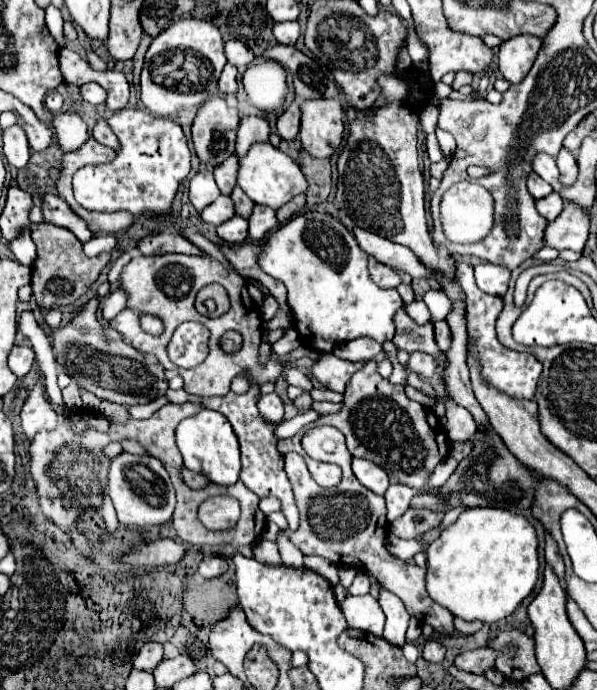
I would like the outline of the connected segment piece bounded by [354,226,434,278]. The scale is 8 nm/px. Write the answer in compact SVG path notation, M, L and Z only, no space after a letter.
M354 226L354 236L360 244L360 248L374 256L378 262L398 270L398 272L408 272L412 278L426 278L426 276L434 276L432 270L426 270L418 258L414 256L414 252L406 246L400 246L396 242L390 242L378 234L372 234L370 230L358 228Z

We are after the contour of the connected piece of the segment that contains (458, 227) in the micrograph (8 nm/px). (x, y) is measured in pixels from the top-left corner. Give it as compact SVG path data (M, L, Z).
M468 180L454 184L442 196L440 212L442 212L442 228L444 228L446 238L452 242L460 242L460 244L482 240L490 232L490 226L494 224L494 210L492 210L490 192L486 188L482 188L480 184L468 182Z

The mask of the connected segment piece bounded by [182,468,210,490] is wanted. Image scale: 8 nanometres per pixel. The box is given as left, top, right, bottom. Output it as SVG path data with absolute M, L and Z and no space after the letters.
M182 468L182 476L184 476L184 482L190 486L190 488L206 488L208 484L210 484L210 480L208 478L204 478L204 476L200 476L200 474L194 474L194 472L190 472L190 470L186 470L186 468Z

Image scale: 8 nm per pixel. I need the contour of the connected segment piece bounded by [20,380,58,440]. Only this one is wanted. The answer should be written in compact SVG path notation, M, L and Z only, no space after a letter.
M42 380L36 384L36 388L28 394L24 406L22 406L22 430L26 434L28 440L32 440L32 436L46 428L52 430L58 424L58 414L50 408L50 404L46 402L46 394L42 390Z

